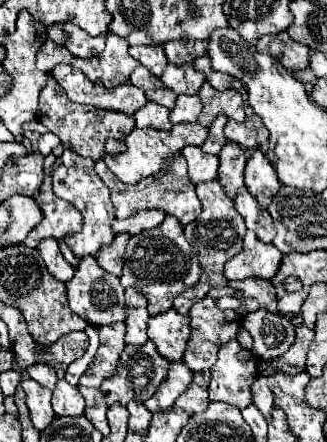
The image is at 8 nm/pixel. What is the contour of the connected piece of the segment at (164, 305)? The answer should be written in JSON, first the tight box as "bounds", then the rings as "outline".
{"bounds":[120,217,200,317],"outline":[[[166,217],[160,227],[130,237],[124,257],[124,273],[120,277],[122,287],[134,287],[148,299],[148,313],[154,317],[172,307],[176,295],[180,295],[200,277],[200,263],[196,249],[184,239],[184,227],[176,217]]]}

